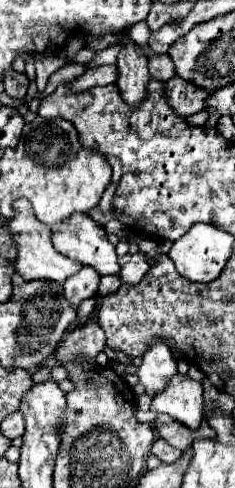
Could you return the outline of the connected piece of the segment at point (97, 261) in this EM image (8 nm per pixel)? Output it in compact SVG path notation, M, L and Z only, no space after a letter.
M74 213L74 215L70 215L70 219L54 225L54 229L52 229L52 245L62 255L66 255L66 257L70 257L70 259L74 259L74 261L78 261L82 265L88 265L88 267L96 269L100 275L116 275L120 271L116 249L108 241L108 237L104 233L104 227L98 225L96 221L92 221L84 213Z

